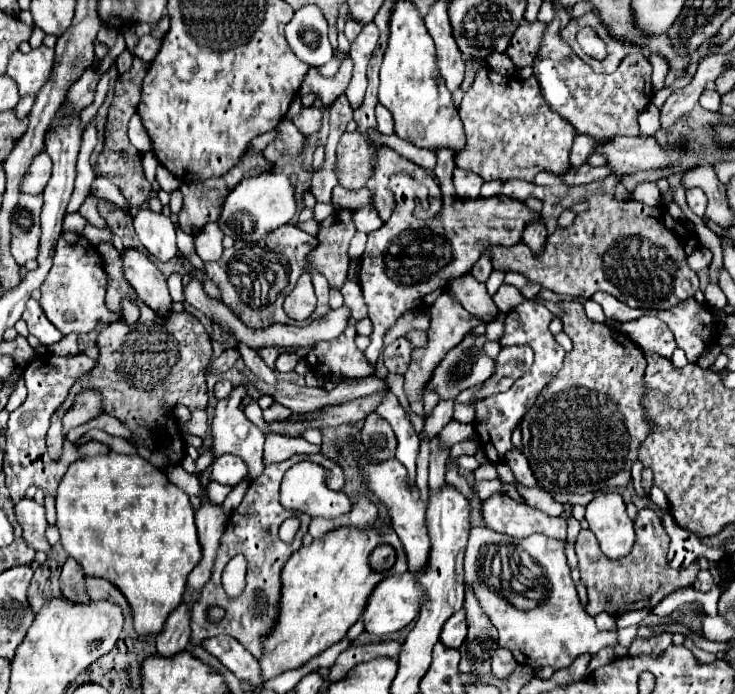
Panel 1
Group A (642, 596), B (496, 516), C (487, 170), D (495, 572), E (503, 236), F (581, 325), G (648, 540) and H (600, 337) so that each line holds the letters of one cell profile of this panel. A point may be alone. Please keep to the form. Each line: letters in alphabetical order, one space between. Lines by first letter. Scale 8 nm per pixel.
A G
B
C
D
E
F H

